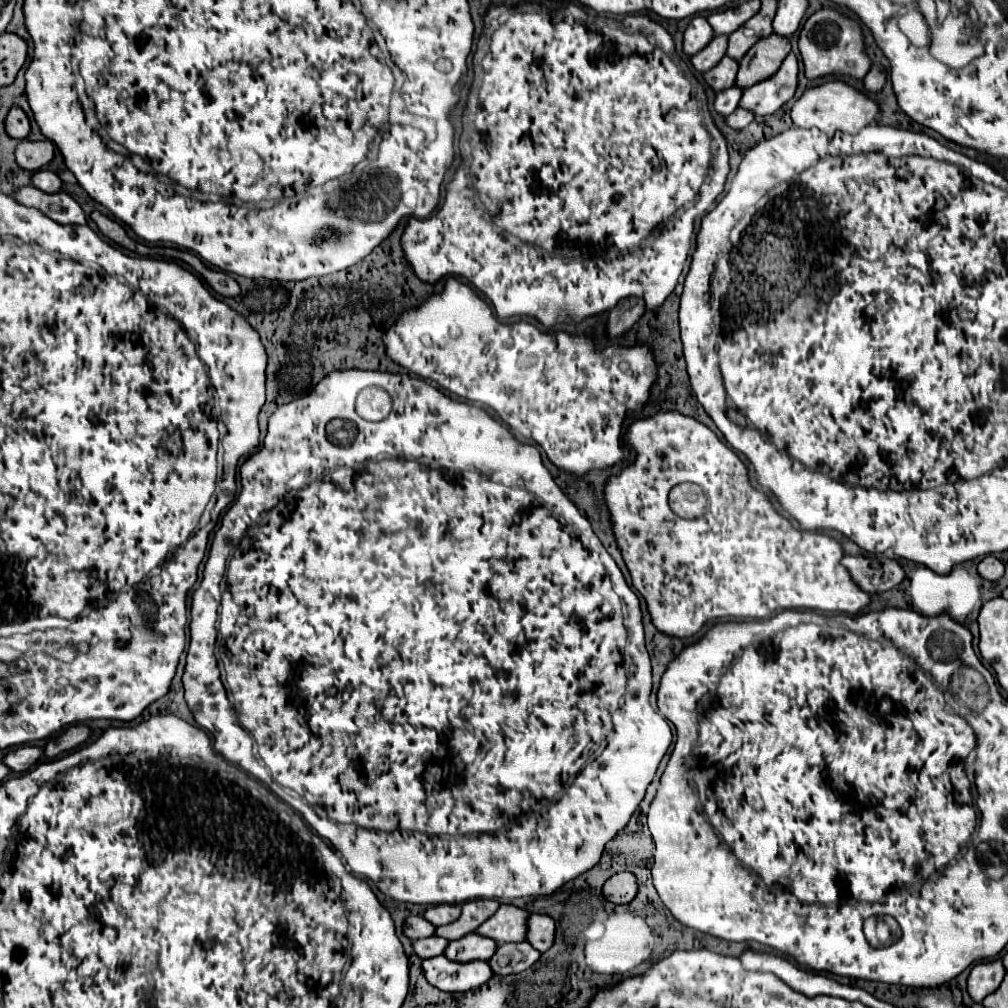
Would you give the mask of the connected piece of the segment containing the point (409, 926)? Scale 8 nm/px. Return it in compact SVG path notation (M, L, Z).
M408 916L404 920L404 934L410 940L426 938L426 936L432 936L434 934L434 926L426 918L422 918L422 916Z

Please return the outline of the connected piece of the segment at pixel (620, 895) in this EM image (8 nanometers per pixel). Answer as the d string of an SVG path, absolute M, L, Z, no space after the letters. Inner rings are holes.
M618 872L602 886L602 894L612 904L630 904L638 892L636 876L630 872Z

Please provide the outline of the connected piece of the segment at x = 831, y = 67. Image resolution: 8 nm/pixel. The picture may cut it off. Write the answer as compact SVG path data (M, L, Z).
M822 8L804 22L800 36L798 36L798 50L804 62L804 76L808 80L824 78L830 74L838 78L848 76L854 80L862 80L866 72L870 70L870 58L864 54L860 24L844 18L832 8Z

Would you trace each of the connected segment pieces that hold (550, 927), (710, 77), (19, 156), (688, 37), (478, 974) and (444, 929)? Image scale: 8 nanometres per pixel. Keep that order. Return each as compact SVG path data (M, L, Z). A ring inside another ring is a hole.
M530 914L528 916L528 930L526 940L538 950L546 952L554 944L554 920L544 914Z
M726 56L726 58L722 58L722 60L718 62L716 68L712 68L712 70L708 70L708 72L704 74L704 80L706 80L706 84L708 84L714 92L720 92L720 90L724 90L724 88L734 86L736 72L738 72L738 62L732 60L730 56Z
M22 140L14 154L16 154L16 164L20 168L24 168L28 172L36 172L52 160L54 146L48 140L40 140L40 142Z
M702 16L694 18L694 20L688 24L686 32L684 32L682 52L688 54L688 56L694 56L696 52L700 52L700 50L712 40L712 36L714 36L714 32L712 32L710 24L706 22L706 18L702 18Z
M446 956L428 958L422 962L424 978L430 986L442 992L466 992L480 988L492 978L492 970L488 962L450 962Z
M470 900L462 904L462 914L454 924L438 926L436 936L442 936L446 940L458 940L470 932L474 932L486 918L490 918L498 910L496 900Z

